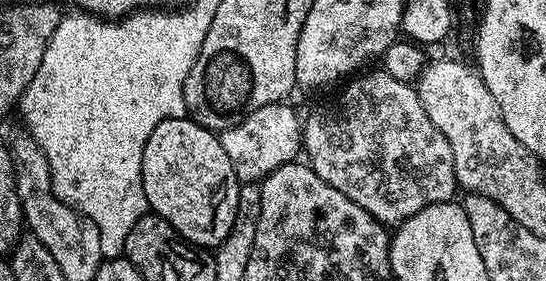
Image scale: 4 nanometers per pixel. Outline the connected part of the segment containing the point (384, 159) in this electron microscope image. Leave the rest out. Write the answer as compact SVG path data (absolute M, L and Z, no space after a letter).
M383 68L372 70L370 69L368 72L354 77L348 83L350 86L330 106L325 106L322 110L315 111L310 118L306 117L304 119L303 154L307 159L308 165L313 167L315 173L327 184L331 184L331 188L339 188L339 192L343 192L343 196L347 196L347 200L355 200L355 204L359 204L359 208L363 208L370 216L382 224L390 224L389 222L400 224L406 222L408 218L415 216L423 208L427 208L431 204L450 201L456 195L453 193L458 193L455 160L451 156L451 144L447 144L447 138L443 136L443 132L439 132L439 128L435 128L435 124L431 124L427 112L423 112L423 104L419 100L416 89L408 82L395 80L395 76L391 76Z

